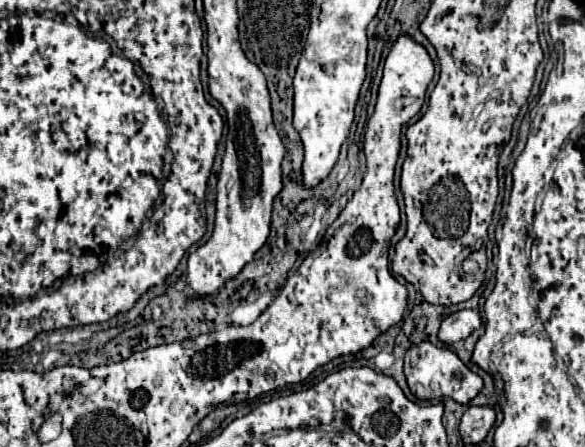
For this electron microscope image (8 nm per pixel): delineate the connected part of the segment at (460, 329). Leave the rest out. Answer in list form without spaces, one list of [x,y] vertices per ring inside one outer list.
[[[458,310],[444,318],[438,338],[444,344],[456,344],[458,340],[468,338],[480,326],[480,314],[476,310]]]

